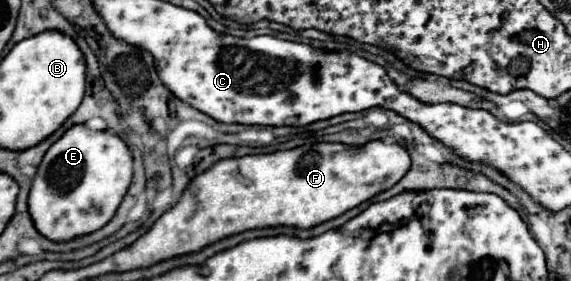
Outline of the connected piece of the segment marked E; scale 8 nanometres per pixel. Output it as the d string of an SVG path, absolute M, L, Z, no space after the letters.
M85 123L69 127L45 153L31 185L29 213L37 231L51 241L69 241L97 231L115 215L131 177L131 149L117 133L93 131Z

